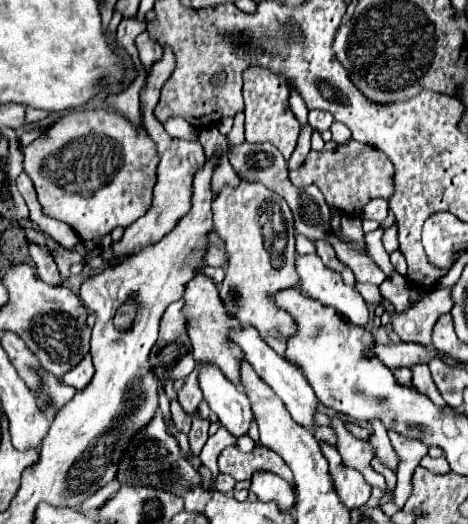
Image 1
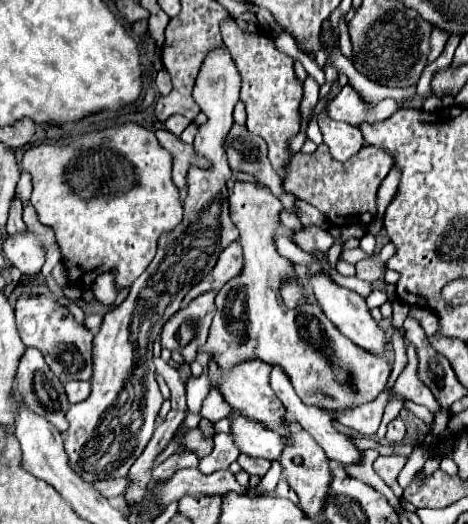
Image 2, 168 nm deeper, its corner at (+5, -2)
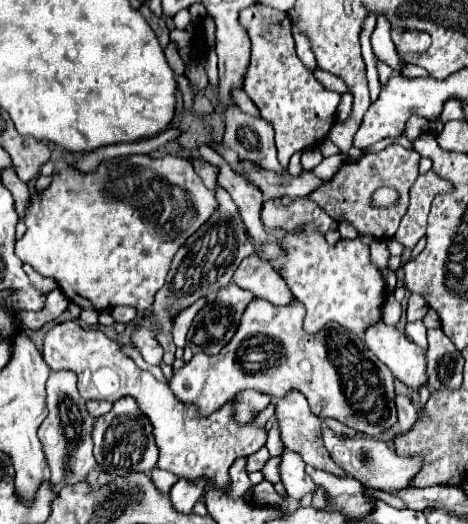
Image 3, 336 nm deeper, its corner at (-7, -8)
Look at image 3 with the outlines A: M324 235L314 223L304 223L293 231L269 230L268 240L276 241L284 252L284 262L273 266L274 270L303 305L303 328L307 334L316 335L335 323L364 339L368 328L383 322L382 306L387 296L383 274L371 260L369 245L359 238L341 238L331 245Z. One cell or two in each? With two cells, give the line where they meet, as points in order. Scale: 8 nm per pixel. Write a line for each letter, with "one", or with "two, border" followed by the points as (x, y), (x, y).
A: one

